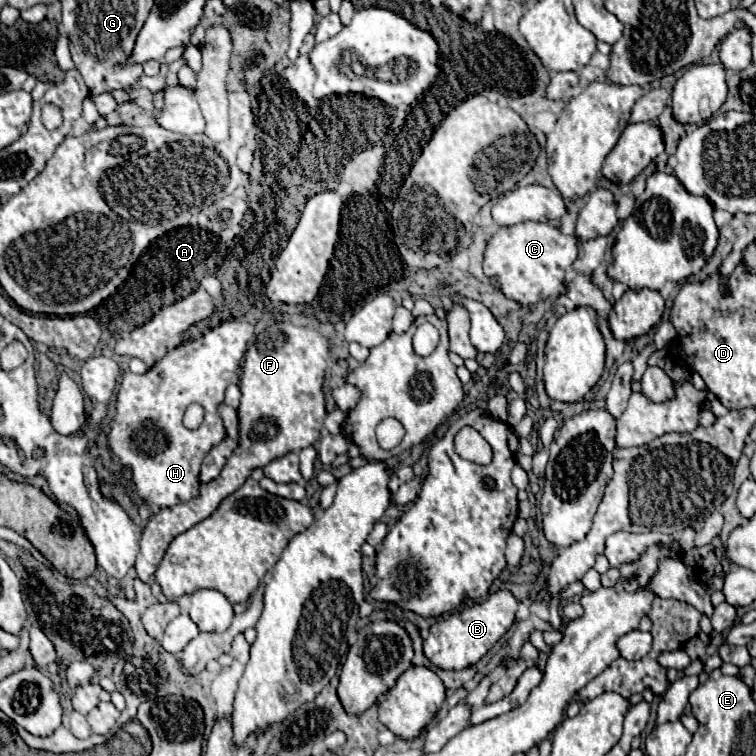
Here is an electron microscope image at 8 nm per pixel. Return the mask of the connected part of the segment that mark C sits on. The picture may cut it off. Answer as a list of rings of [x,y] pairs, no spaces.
[[[518,223],[512,227],[500,227],[490,235],[484,249],[484,275],[492,285],[508,299],[520,305],[532,305],[556,293],[564,293],[564,269],[578,257],[578,239],[566,237],[558,227],[550,223]]]

